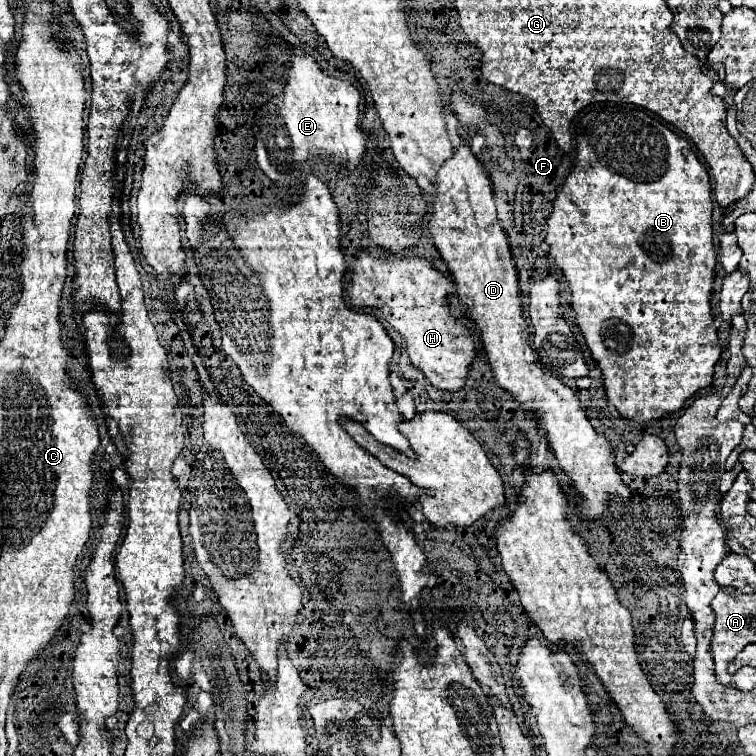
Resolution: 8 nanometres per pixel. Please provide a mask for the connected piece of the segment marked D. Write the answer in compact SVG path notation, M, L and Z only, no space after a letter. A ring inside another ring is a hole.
M461 143L455 149L455 155L445 161L445 169L439 171L435 189L435 211L429 219L429 229L435 239L435 247L445 259L455 281L457 295L451 297L451 301L461 305L465 317L469 317L479 329L487 361L499 387L505 389L519 407L537 421L539 427L545 429L545 437L559 461L559 467L569 477L575 493L583 497L579 519L585 523L591 519L603 519L609 499L617 497L625 503L631 499L631 489L621 481L611 443L603 435L595 433L575 391L535 365L509 241L497 219L491 181L483 173L469 145Z

